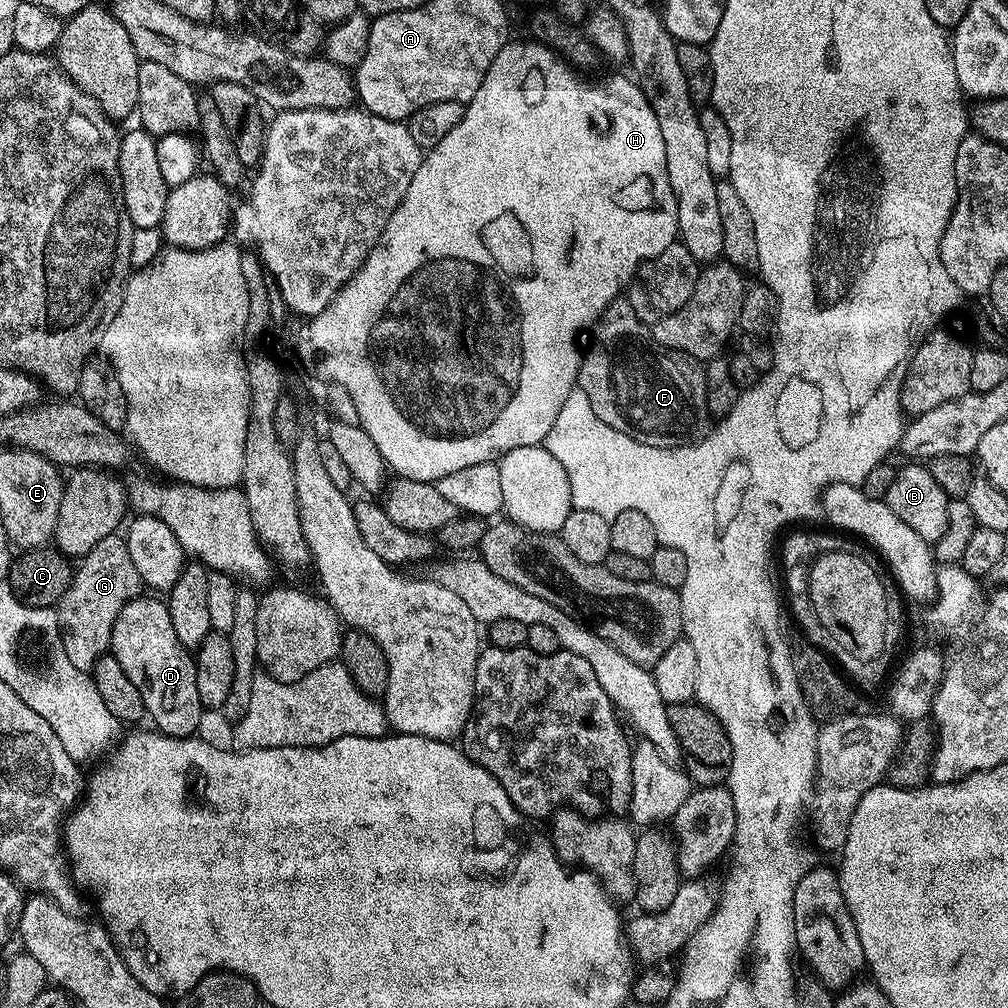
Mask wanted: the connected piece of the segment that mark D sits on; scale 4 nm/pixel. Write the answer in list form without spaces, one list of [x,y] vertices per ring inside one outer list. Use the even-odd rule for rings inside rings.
[[[147,594],[126,602],[122,614],[118,614],[118,622],[114,622],[110,652],[118,666],[126,670],[126,678],[138,686],[148,716],[157,724],[153,725],[166,736],[191,737],[200,724],[202,713],[196,662],[193,653],[184,648],[182,642],[178,642],[178,634],[174,634],[174,622],[170,622],[167,603]]]

